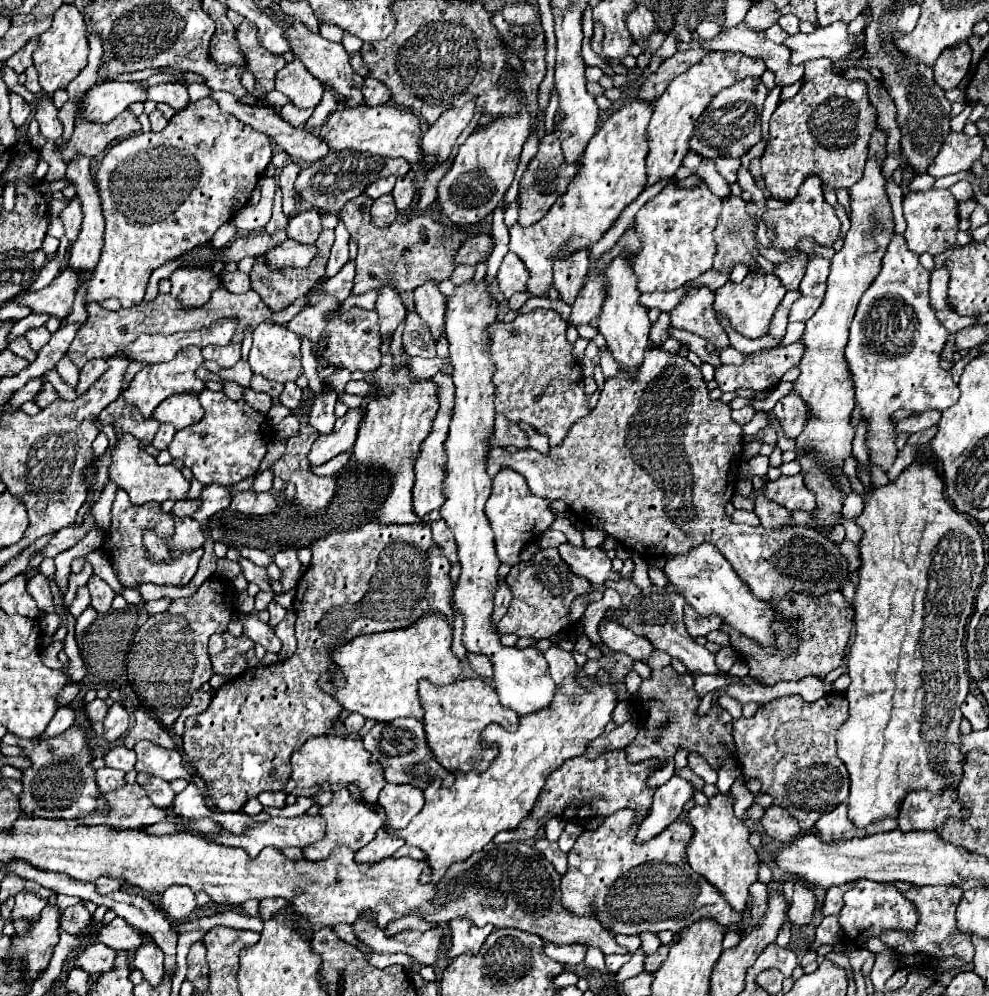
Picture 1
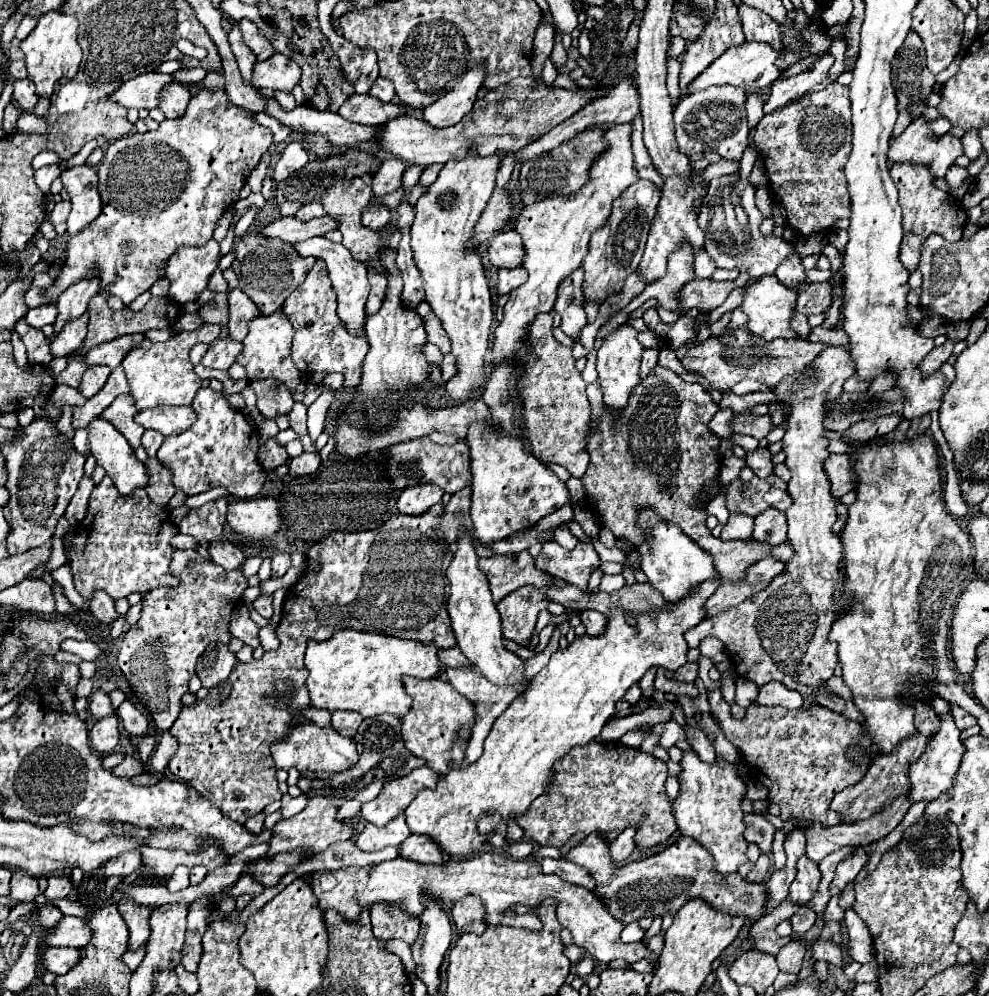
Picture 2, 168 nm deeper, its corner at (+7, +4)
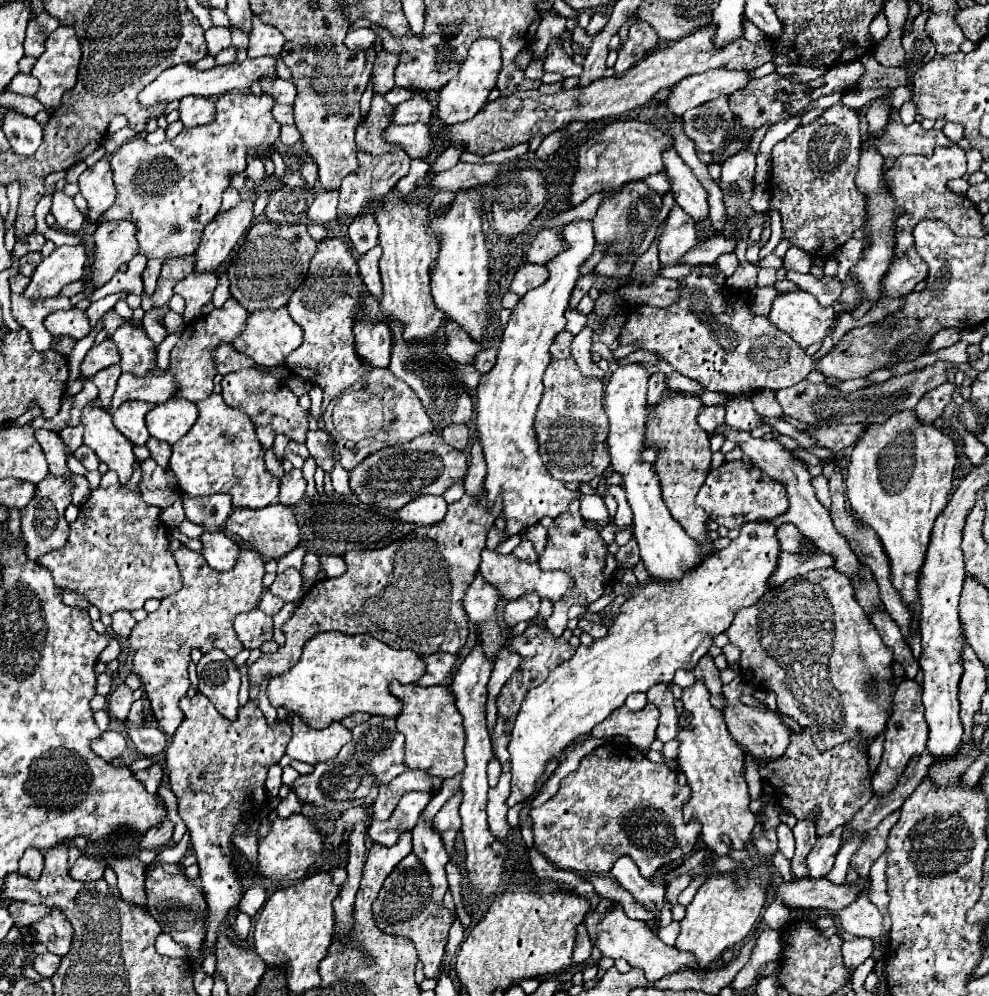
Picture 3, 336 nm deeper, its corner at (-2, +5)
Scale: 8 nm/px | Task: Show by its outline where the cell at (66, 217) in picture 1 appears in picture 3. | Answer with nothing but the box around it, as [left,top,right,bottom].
[50,189,84,233]

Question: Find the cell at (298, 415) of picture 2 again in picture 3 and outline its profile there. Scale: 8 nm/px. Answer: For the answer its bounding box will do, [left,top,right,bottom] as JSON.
[306,431,336,473]

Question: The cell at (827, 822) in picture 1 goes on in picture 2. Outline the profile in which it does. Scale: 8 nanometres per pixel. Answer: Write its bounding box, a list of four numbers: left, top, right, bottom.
[831,708,941,824]

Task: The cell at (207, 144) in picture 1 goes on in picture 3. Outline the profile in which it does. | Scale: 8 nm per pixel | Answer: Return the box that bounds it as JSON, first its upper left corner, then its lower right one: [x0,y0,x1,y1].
[92,89,280,287]

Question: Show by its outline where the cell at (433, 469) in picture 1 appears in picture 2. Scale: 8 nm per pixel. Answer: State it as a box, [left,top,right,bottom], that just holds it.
[397,484,443,514]

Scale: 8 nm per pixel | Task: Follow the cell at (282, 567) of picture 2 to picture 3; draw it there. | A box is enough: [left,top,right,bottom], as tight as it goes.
[270,569,302,601]

